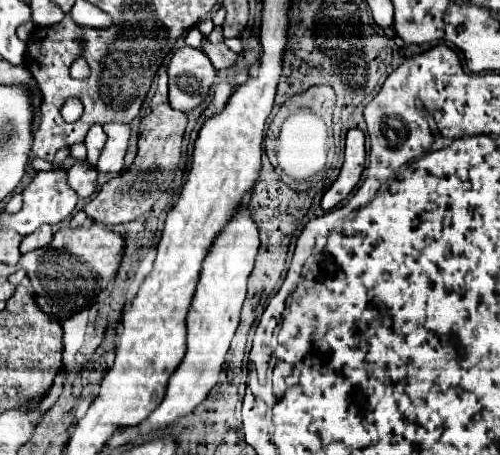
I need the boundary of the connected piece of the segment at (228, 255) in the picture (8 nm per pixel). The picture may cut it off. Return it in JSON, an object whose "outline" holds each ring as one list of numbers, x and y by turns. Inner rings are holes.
{"outline":[[244,198,230,218,228,226,216,236,210,252,206,254,200,270,200,280,188,310,186,330,188,330,188,350,176,372,170,376,170,384,162,404,136,428,124,428,120,432,132,432,134,436,150,436,158,428,166,428,174,420,190,414,216,386,222,372,224,356,230,348,232,336,238,328,240,308,246,298,246,282,254,268,256,252,260,248,258,226,250,214,250,198],[140,430,140,434,136,434]]}

